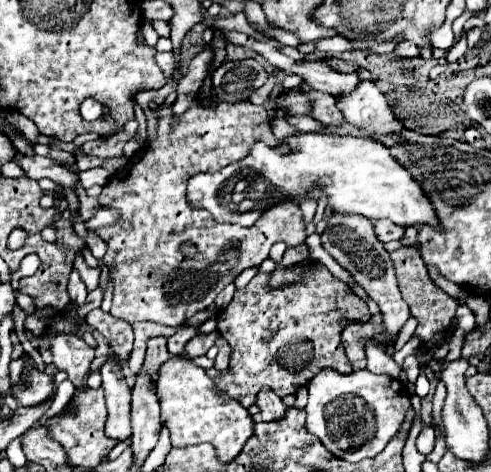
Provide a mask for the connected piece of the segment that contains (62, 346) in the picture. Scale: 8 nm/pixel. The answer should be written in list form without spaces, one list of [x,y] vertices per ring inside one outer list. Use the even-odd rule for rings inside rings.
[[[46,331],[42,339],[50,343],[54,365],[60,371],[66,371],[76,389],[86,389],[86,377],[90,373],[90,363],[94,361],[94,349],[88,347],[78,335],[50,335]]]

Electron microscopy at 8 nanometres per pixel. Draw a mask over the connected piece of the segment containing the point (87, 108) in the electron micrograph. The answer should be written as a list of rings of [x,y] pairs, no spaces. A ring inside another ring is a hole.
[[[92,98],[84,100],[80,105],[80,114],[87,121],[94,121],[102,115],[102,107]]]

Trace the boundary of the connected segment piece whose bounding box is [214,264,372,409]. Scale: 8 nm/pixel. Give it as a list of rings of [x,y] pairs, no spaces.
[[[324,265],[308,271],[302,281],[294,285],[282,285],[282,289],[266,289],[266,281],[271,273],[258,273],[244,289],[238,289],[234,299],[226,309],[218,313],[218,333],[230,343],[232,357],[230,367],[214,379],[214,385],[226,393],[228,397],[236,399],[246,409],[256,403],[256,395],[262,389],[272,389],[278,397],[294,395],[300,387],[318,373],[318,369],[334,369],[338,373],[352,373],[352,365],[346,357],[346,351],[342,347],[340,333],[346,327],[348,321],[364,323],[372,315],[368,311],[368,305],[356,297],[346,283],[336,279]]]

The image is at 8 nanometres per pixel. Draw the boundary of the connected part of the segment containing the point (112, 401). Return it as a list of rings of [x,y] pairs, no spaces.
[[[116,361],[104,363],[102,373],[102,389],[106,393],[108,421],[106,421],[106,437],[114,441],[130,439],[130,389],[126,387],[124,375]]]

